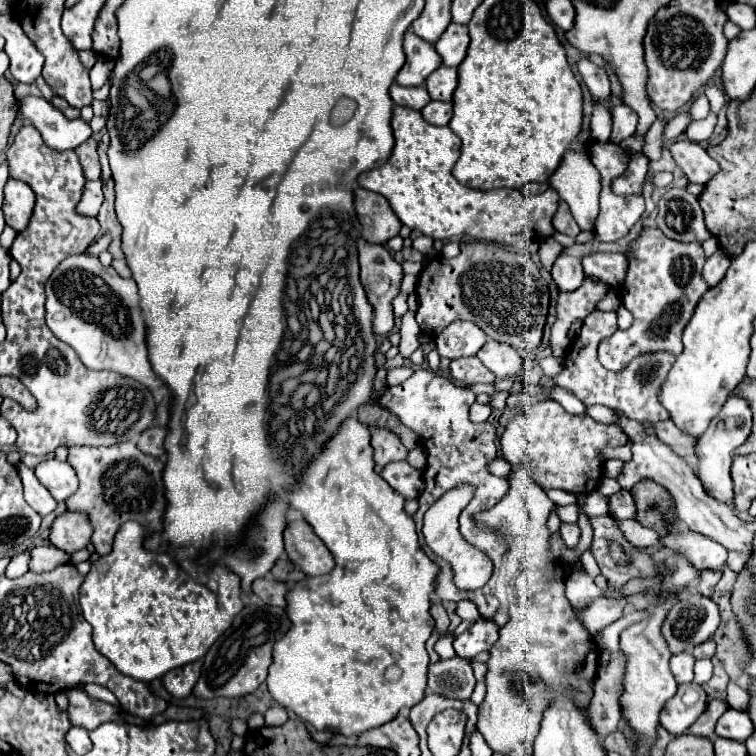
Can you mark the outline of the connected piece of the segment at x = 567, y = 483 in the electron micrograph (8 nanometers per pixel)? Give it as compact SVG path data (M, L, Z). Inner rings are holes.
M553 400L533 402L525 412L517 414L501 436L501 448L505 460L513 466L521 464L527 454L531 458L533 476L543 490L559 488L571 494L589 494L599 488L603 478L605 458L601 450L605 446L625 446L627 436L615 424L595 422L587 414L567 414L561 404Z

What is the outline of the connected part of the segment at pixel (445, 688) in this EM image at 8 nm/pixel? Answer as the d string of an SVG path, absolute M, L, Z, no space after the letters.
M451 658L429 666L429 690L445 696L469 700L475 688L475 676L469 660Z

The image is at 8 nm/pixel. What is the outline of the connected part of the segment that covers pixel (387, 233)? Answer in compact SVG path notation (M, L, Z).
M355 186L355 212L361 222L361 236L367 242L385 244L399 234L401 222L381 194Z

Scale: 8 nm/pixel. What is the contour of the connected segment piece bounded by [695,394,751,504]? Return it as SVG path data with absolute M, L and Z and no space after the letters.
M729 396L723 410L717 414L717 418L709 424L701 440L697 440L695 446L695 456L697 456L697 478L701 480L703 488L709 492L719 502L733 504L733 480L731 480L731 460L733 460L733 450L741 446L751 432L751 412L749 404L739 398L739 396Z

